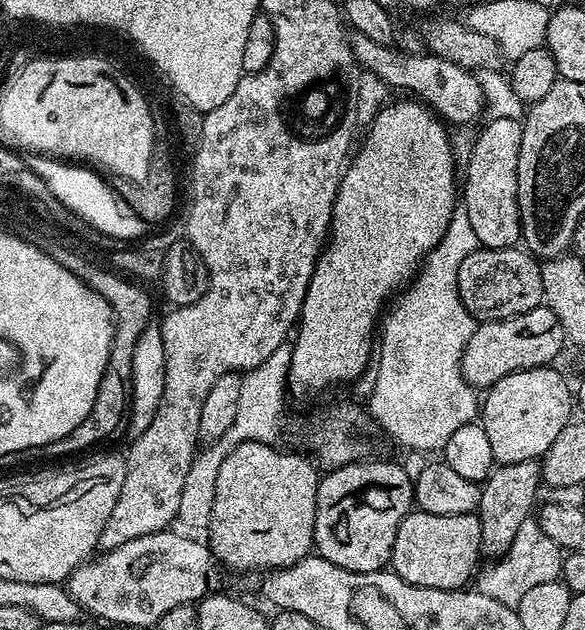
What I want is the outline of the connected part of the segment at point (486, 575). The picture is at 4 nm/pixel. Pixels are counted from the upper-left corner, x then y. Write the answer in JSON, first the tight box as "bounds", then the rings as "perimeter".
{"bounds":[477,520,564,607],"perimeter":[[[529,520],[521,524],[521,528],[517,528],[517,536],[502,558],[494,559],[487,567],[484,565],[478,571],[477,589],[485,596],[493,596],[493,600],[501,600],[501,604],[518,607],[525,592],[530,592],[536,584],[556,581],[562,575],[564,557],[564,551],[560,550],[557,544],[553,544],[549,536],[545,536],[538,521]]]}

